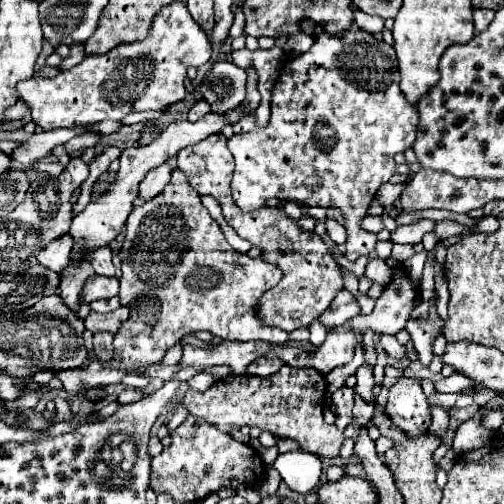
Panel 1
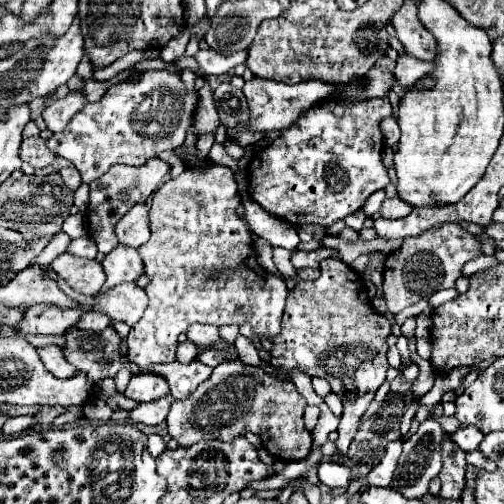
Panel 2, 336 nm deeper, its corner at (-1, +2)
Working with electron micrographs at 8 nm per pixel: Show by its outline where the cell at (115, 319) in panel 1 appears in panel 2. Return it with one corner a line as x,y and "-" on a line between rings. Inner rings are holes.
87,311
83,313
81,317
81,323
77,325
79,329
85,329
85,331
103,331
105,327
111,327
111,319
105,315
105,313
99,313
99,311

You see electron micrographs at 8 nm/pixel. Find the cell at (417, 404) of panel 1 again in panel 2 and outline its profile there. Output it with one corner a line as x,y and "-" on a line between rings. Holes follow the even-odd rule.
445,435
441,441
441,459
443,459
443,469
439,473
441,479
441,497
445,499
459,499
461,491
465,487
465,453

